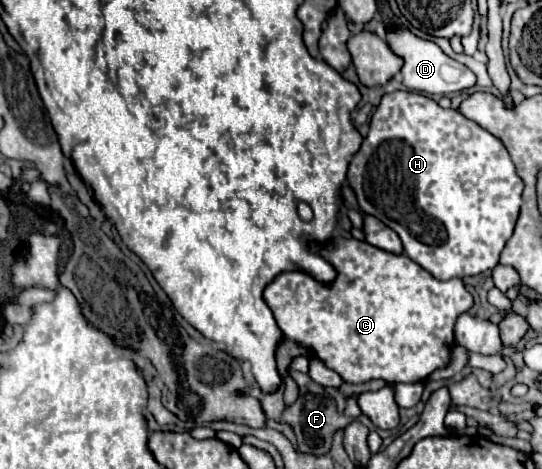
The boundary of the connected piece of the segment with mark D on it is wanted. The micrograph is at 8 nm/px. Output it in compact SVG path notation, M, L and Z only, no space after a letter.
M408 30L388 32L386 42L392 48L392 52L404 60L404 66L402 66L400 74L402 74L402 84L410 90L424 92L424 94L450 96L450 94L468 90L476 84L474 72L470 72L464 64L460 64L460 62L452 60L450 56L446 56L434 42L426 42L418 36L414 36L412 32L408 32Z

